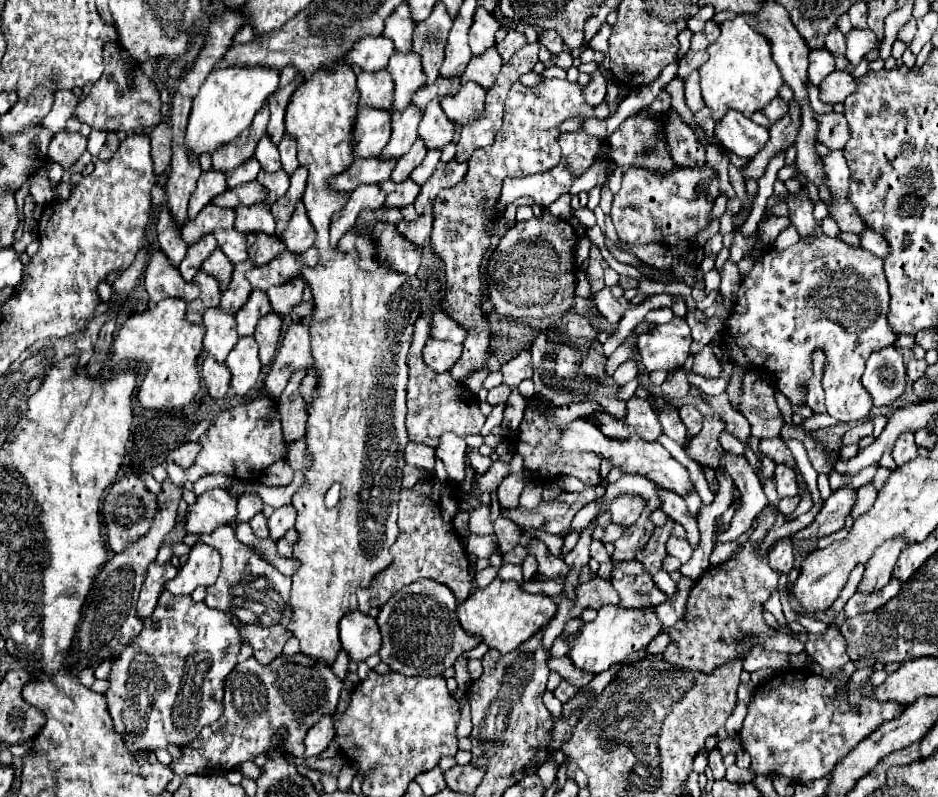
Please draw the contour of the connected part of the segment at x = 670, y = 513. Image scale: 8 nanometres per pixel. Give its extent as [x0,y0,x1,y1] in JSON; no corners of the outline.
[662,488,700,548]

